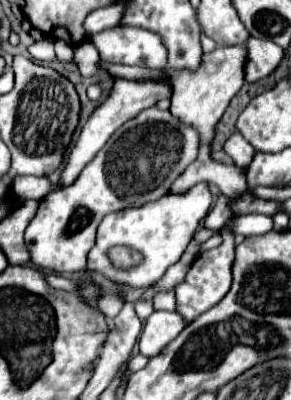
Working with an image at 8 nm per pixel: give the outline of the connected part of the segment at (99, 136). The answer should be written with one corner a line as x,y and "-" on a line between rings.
116,79
114,81
114,89
110,93
110,97
94,109
94,113
90,115
90,119
86,121
86,125
82,127
80,131
80,141
76,141
74,149
70,151
70,157
68,157
68,163
64,167
64,171
60,173
60,179
58,179
58,185
60,187
68,187
72,185
82,169
98,155
98,151
106,145
106,141
112,137
112,133
124,125
126,121
130,121
132,117
136,117
142,109
146,107
152,107
158,99
164,99
170,95
170,87
164,85
164,83
154,83
154,81
128,81
128,79

